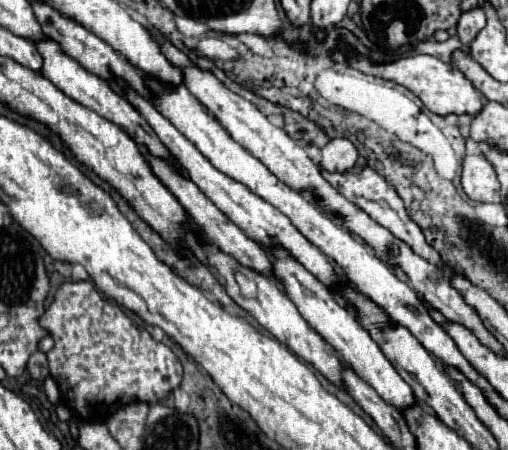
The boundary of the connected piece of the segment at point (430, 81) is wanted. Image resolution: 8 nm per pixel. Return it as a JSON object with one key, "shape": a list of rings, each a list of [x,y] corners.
{"shape":[[[344,47],[344,51],[336,51],[332,53],[334,61],[338,63],[350,63],[352,67],[364,71],[364,73],[370,73],[370,75],[378,75],[382,79],[388,79],[388,81],[394,81],[398,85],[404,85],[406,89],[410,89],[416,97],[422,99],[422,103],[436,115],[478,115],[478,111],[482,111],[484,107],[484,97],[482,93],[464,77],[464,73],[460,69],[456,69],[454,65],[450,63],[444,63],[432,55],[412,55],[412,57],[404,57],[404,59],[398,59],[394,63],[382,63],[382,65],[376,65],[372,63],[370,59],[360,59],[356,57],[354,53],[346,53],[348,47]]]}

